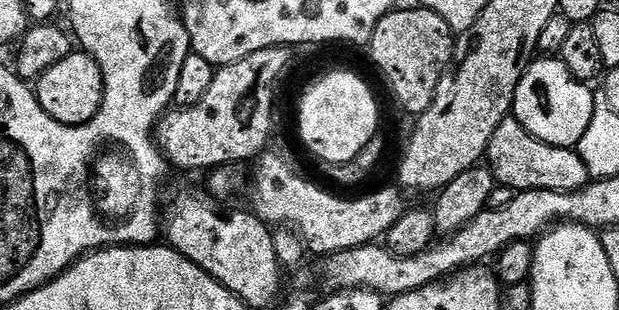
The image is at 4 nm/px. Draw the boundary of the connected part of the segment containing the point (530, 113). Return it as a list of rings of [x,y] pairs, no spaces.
[[[536,57],[524,70],[522,81],[516,90],[516,96],[512,102],[512,115],[523,125],[534,137],[547,139],[555,147],[575,148],[578,141],[582,141],[582,133],[590,125],[590,117],[594,117],[594,109],[597,100],[592,99],[591,86],[585,85],[575,79],[566,69],[566,65],[558,57]]]

